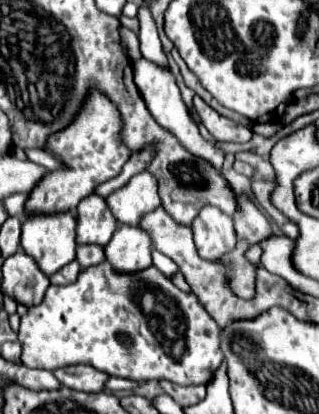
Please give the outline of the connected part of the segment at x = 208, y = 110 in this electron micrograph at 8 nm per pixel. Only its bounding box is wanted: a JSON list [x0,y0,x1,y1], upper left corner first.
[193,96,251,142]

